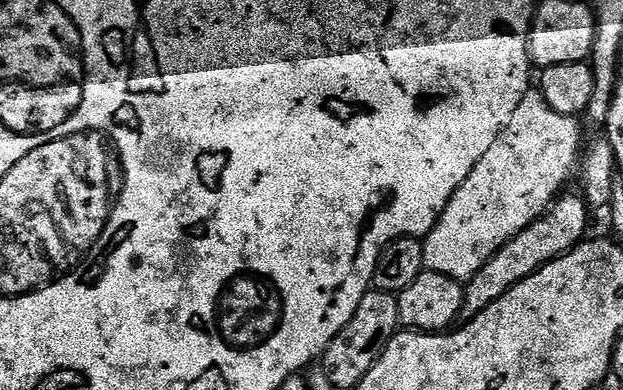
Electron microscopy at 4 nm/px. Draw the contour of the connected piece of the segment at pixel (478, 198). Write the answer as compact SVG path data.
M532 89L528 91L527 96L521 101L521 105L517 105L516 111L513 112L513 118L510 119L509 125L505 125L505 129L497 137L497 141L493 141L489 153L485 153L485 157L481 157L481 161L477 161L477 169L473 169L473 173L469 173L469 177L465 177L465 185L461 185L461 189L457 189L457 193L453 193L453 197L447 202L441 213L441 217L435 222L431 232L423 239L426 270L436 271L445 277L453 277L460 281L471 279L510 239L516 239L533 221L539 219L551 206L554 199L566 188L564 185L567 181L567 173L574 169L579 159L581 151L581 127L579 122L580 120L576 116L559 114L555 110L549 109L545 97L539 90Z

